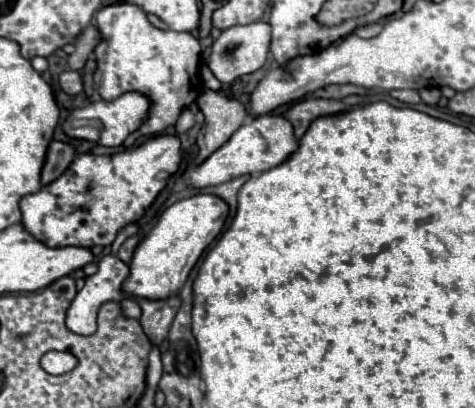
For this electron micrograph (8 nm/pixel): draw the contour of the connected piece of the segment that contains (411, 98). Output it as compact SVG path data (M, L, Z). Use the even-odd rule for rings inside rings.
M392 90L390 96L398 98L400 102L406 102L406 104L418 104L420 102L420 94L416 90Z

